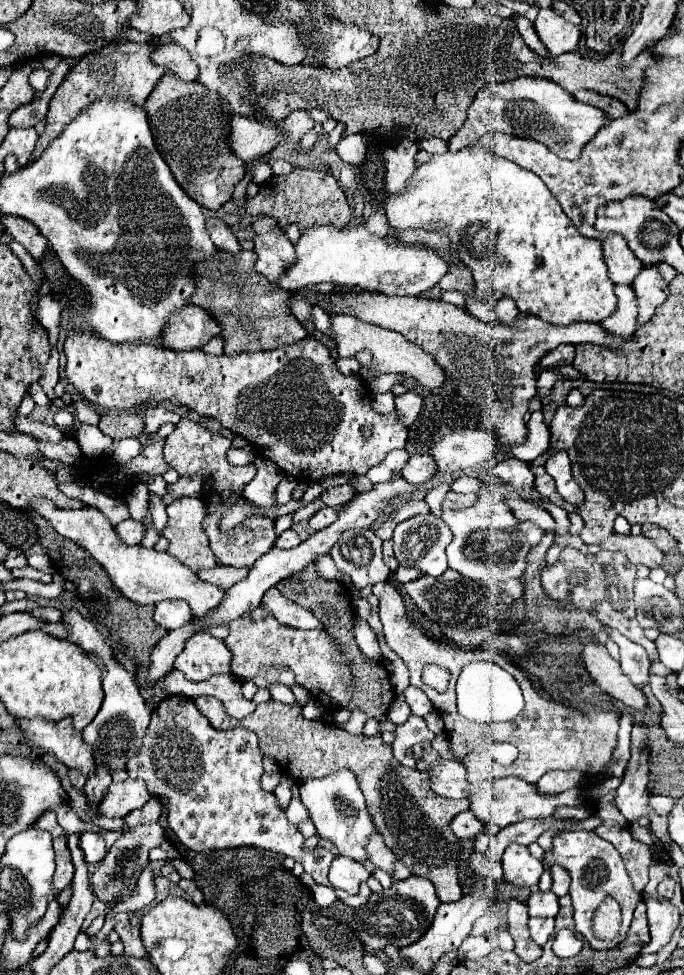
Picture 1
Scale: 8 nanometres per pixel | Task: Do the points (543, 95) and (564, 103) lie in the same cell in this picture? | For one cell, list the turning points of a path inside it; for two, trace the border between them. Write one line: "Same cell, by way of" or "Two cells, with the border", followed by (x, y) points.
Same cell, by way of (554, 101)

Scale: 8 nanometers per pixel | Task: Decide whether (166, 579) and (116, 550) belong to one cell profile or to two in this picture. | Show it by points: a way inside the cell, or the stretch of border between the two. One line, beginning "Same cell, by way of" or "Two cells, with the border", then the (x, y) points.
Same cell, by way of (140, 570)

